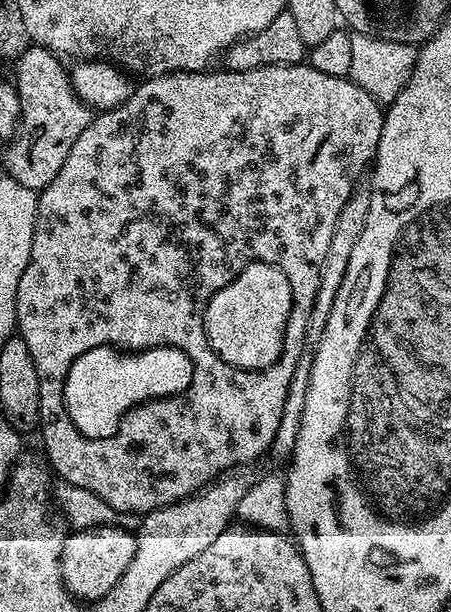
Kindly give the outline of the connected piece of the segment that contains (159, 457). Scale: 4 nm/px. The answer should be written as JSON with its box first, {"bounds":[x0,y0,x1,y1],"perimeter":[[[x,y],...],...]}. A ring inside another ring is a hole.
{"bounds":[16,62,385,513],"perimeter":[[[307,62],[266,65],[245,71],[216,70],[175,71],[169,75],[145,78],[141,82],[144,84],[141,87],[139,84],[122,105],[109,111],[101,111],[92,118],[90,125],[82,129],[82,137],[74,141],[74,149],[66,153],[66,161],[62,164],[62,169],[58,169],[58,177],[54,177],[54,181],[43,187],[36,197],[36,220],[30,261],[26,265],[26,273],[22,273],[22,281],[18,281],[16,331],[19,338],[26,341],[26,349],[30,349],[30,357],[34,357],[34,369],[38,369],[38,435],[44,438],[43,454],[49,468],[63,482],[78,485],[78,489],[90,489],[90,493],[98,493],[98,497],[102,497],[106,505],[119,512],[147,513],[180,499],[189,499],[209,483],[216,482],[221,475],[243,468],[240,467],[243,463],[252,463],[259,455],[269,454],[278,433],[278,425],[282,421],[286,393],[290,393],[290,379],[294,377],[294,369],[298,369],[298,361],[306,353],[304,343],[309,342],[310,309],[314,309],[314,297],[318,297],[322,261],[326,261],[326,248],[330,246],[330,236],[334,234],[338,213],[342,213],[342,205],[350,201],[352,190],[373,166],[378,141],[382,137],[385,108],[378,101],[374,101],[374,97],[370,97],[366,89],[353,83],[351,78],[329,77],[326,73],[318,73],[318,69],[308,66]],[[254,261],[268,262],[280,267],[290,283],[293,303],[284,329],[284,343],[276,363],[270,364],[264,370],[245,371],[227,364],[208,344],[204,310],[216,291],[226,286]],[[99,347],[140,351],[133,357],[132,363],[124,367],[128,379],[120,375],[116,383],[108,387],[113,401],[116,402],[112,407],[112,415],[107,415],[108,395],[104,391],[94,392],[88,407],[84,404],[88,399],[88,386],[96,387],[100,383],[99,369],[84,363],[80,367],[84,375],[72,375],[72,366],[83,355],[88,355]],[[187,359],[192,362],[192,376],[189,377],[188,384],[184,384],[180,383],[184,379],[180,372],[180,363]]]}

